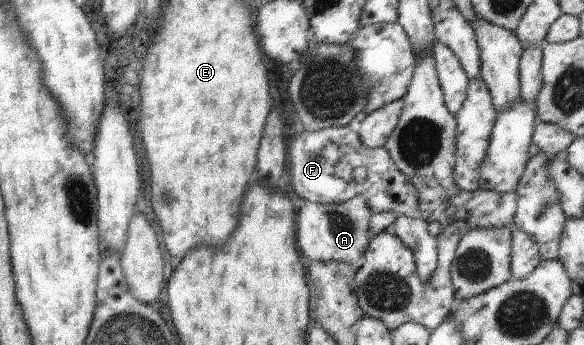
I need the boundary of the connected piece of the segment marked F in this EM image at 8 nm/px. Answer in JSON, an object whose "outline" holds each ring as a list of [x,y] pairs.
{"outline":[[[348,126],[339,128],[325,128],[325,130],[315,130],[315,132],[307,132],[307,130],[304,129],[303,132],[299,132],[299,134],[292,130],[289,144],[287,144],[287,152],[289,154],[289,164],[291,164],[291,186],[293,186],[297,196],[304,198],[306,201],[317,204],[333,204],[338,202],[347,202],[355,197],[362,197],[367,200],[367,206],[371,208],[372,213],[395,212],[398,217],[404,215],[419,217],[419,192],[417,192],[417,188],[411,184],[408,176],[405,176],[405,174],[403,174],[397,168],[397,165],[393,162],[393,160],[391,160],[391,157],[389,154],[387,154],[384,146],[381,148],[367,148],[367,146],[363,146],[363,142],[361,142],[359,134],[350,129]]]}

